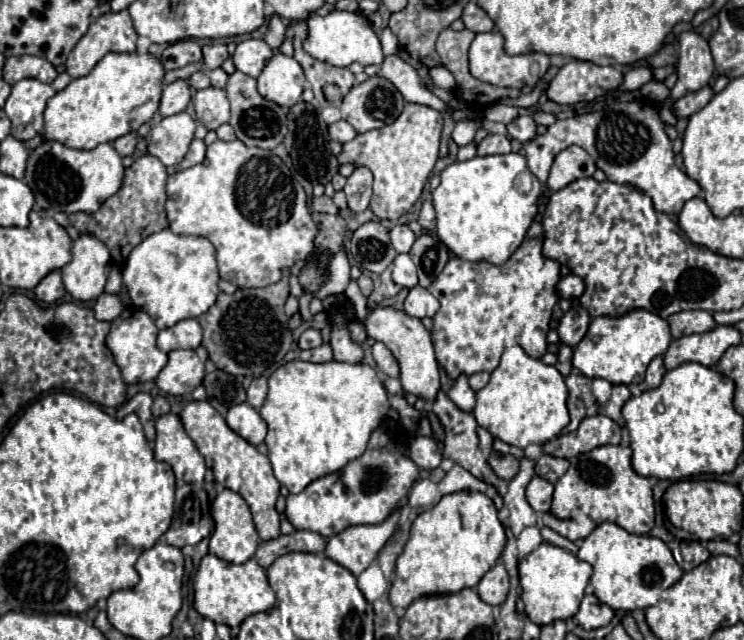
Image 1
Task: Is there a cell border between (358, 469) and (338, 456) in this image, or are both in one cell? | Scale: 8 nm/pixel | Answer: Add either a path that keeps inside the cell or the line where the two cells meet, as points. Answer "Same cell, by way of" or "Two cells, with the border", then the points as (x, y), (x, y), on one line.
Two cells, with the border (310, 484), (310, 482), (322, 478), (322, 476), (338, 472), (338, 470), (345, 468), (346, 464), (362, 456), (366, 451), (370, 436), (374, 432)

